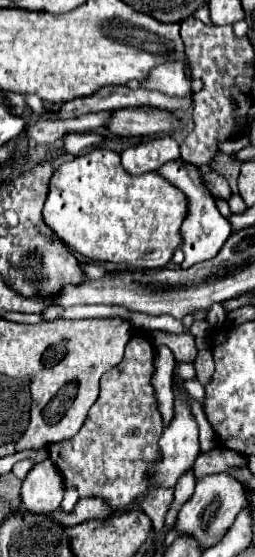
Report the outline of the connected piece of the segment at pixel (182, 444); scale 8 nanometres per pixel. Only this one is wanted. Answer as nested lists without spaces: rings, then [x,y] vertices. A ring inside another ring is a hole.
[[[173,378],[173,420],[171,424],[167,426],[167,430],[163,432],[161,440],[159,440],[159,448],[161,448],[161,454],[163,454],[163,462],[159,462],[159,466],[155,470],[151,470],[151,474],[155,474],[155,484],[157,486],[175,486],[177,478],[189,470],[195,462],[195,458],[199,456],[199,440],[197,440],[197,422],[195,422],[195,416],[191,412],[191,404],[187,400],[187,390],[183,386],[183,380],[177,380]]]

